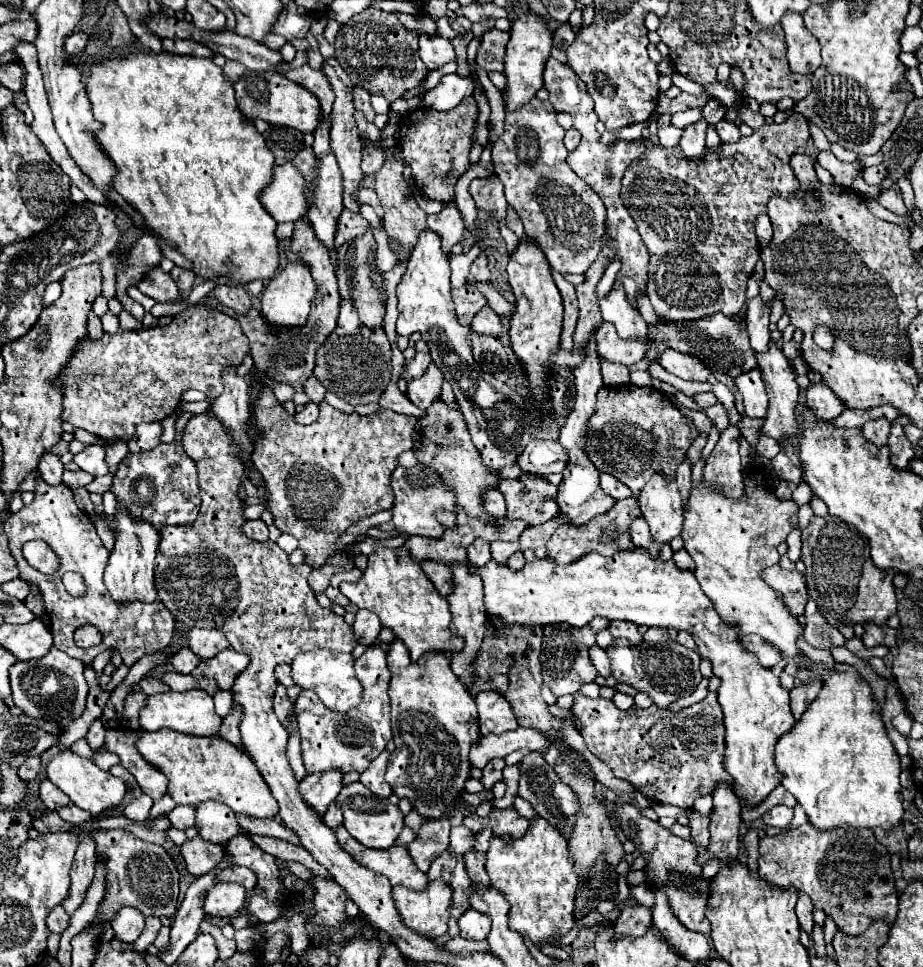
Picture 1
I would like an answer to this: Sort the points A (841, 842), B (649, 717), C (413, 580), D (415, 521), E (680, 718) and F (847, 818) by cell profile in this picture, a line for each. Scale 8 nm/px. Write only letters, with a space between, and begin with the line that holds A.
A
B E
C
D
F

